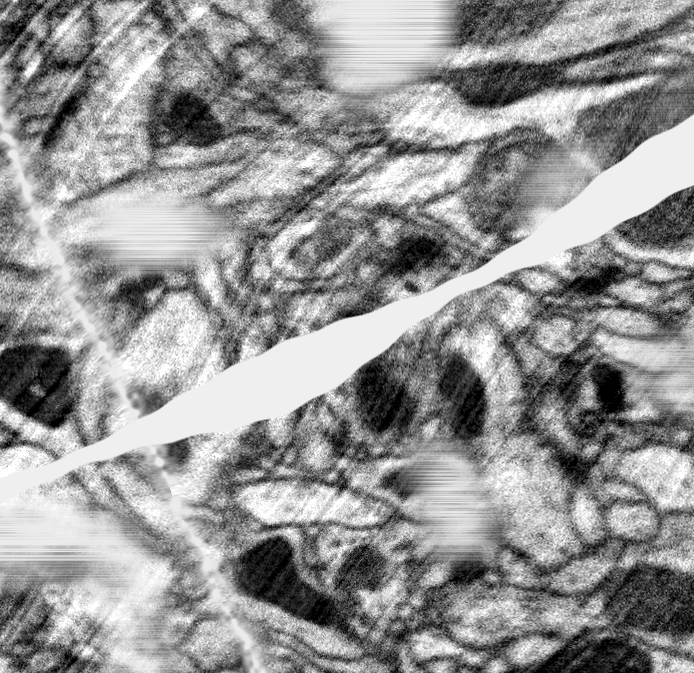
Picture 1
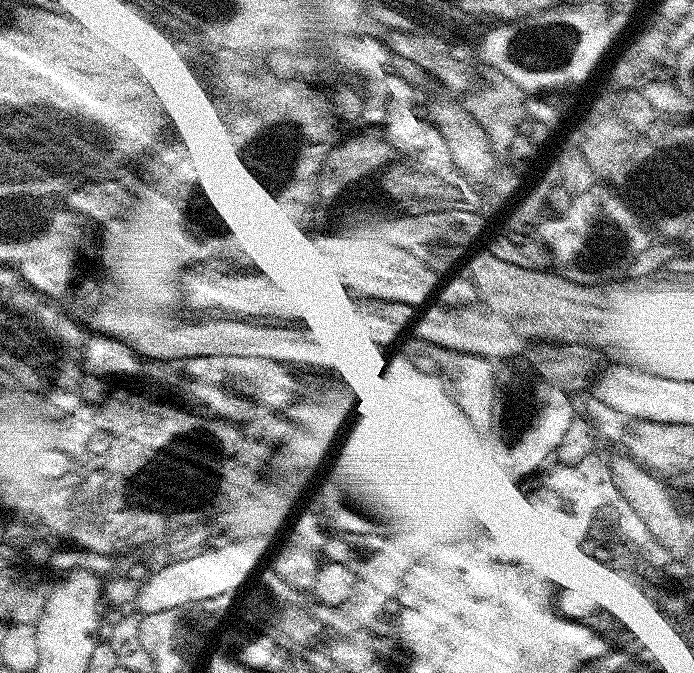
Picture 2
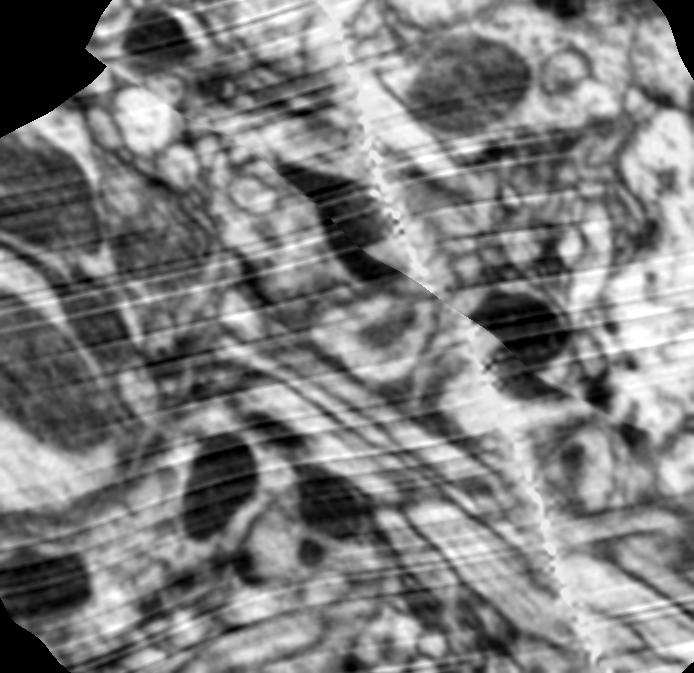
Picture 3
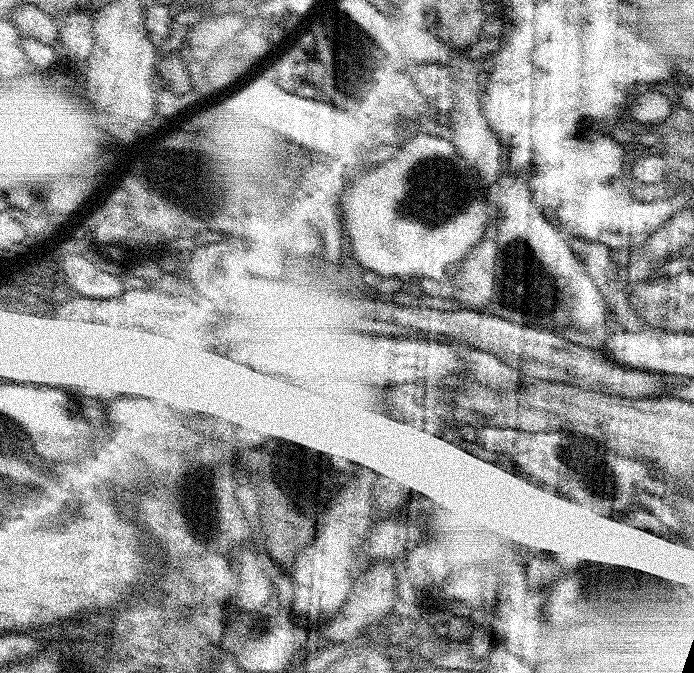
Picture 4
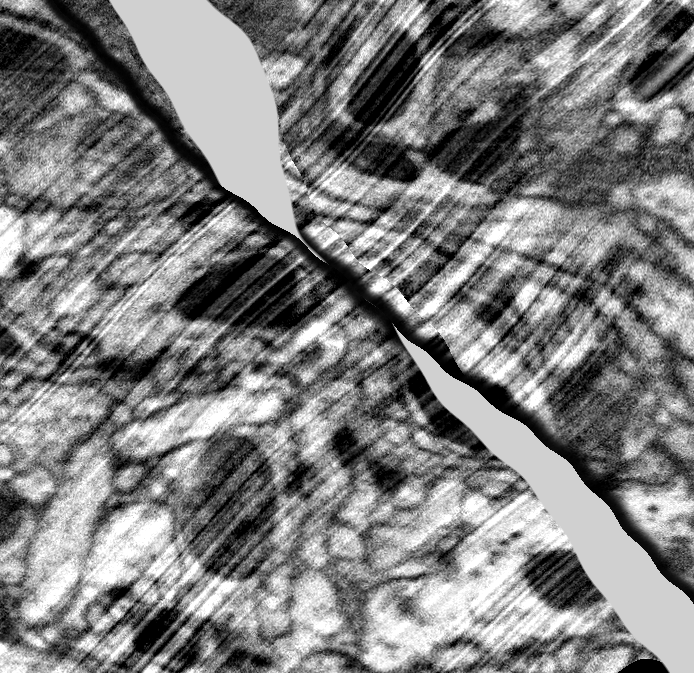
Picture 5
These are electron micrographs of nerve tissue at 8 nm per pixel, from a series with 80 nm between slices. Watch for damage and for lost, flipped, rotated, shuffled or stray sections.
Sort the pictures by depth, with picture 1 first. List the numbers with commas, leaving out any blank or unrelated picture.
1, 4, 2, 3, 5

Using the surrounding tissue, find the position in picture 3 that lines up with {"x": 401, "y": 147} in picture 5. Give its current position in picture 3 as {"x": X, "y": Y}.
{"x": 283, "y": 456}

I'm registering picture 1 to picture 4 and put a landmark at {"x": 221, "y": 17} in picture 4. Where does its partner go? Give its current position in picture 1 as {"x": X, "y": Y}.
{"x": 433, "y": 592}

